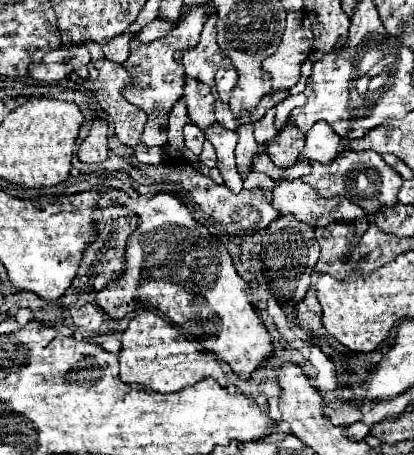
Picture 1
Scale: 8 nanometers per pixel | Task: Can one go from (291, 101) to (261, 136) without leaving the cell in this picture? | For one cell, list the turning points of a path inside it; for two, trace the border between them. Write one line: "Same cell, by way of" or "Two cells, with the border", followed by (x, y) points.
Two cells, with the border (275, 108), (275, 125), (277, 126), (277, 129), (279, 131)

